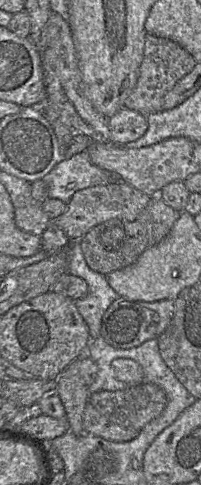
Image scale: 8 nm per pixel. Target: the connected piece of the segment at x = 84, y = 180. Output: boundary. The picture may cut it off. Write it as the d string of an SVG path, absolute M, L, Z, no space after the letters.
M88 152L62 158L42 179L47 185L47 196L68 203L75 192L95 185L108 184L118 179L94 165Z

